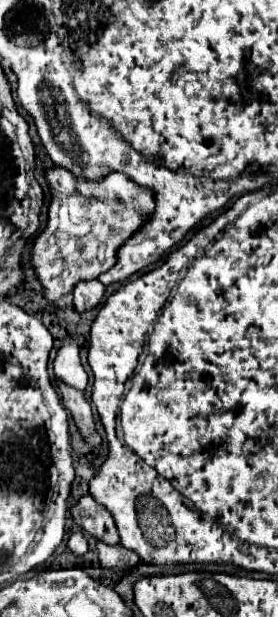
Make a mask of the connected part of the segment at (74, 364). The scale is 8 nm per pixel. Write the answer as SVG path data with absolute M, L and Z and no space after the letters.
M67 335L61 341L61 347L57 349L57 357L53 365L55 365L55 375L61 377L71 387L79 387L79 389L87 387L87 373L81 365L79 345L73 335Z

